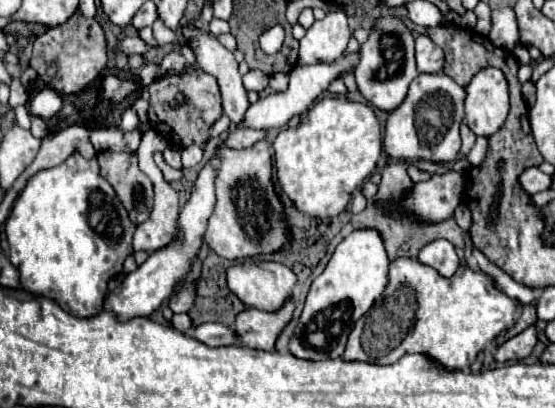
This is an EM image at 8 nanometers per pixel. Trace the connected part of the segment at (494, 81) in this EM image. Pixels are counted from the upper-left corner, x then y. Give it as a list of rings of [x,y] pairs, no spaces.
[[[482,68],[466,86],[466,124],[476,136],[490,138],[510,110],[508,84],[498,68]]]

